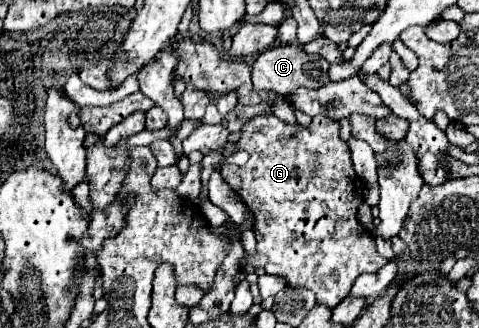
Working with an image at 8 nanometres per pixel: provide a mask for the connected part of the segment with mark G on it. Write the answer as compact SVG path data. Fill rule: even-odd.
M262 115L242 127L242 137L236 145L250 153L248 163L242 167L224 165L220 173L254 215L252 231L256 235L256 249L252 255L240 259L240 267L260 267L268 275L284 277L288 285L310 289L320 305L334 309L350 293L358 275L374 273L386 263L386 259L378 255L370 231L356 219L356 211L362 205L364 183L352 167L348 145L340 139L340 123L316 115L308 127L302 127L284 123L276 115Z

